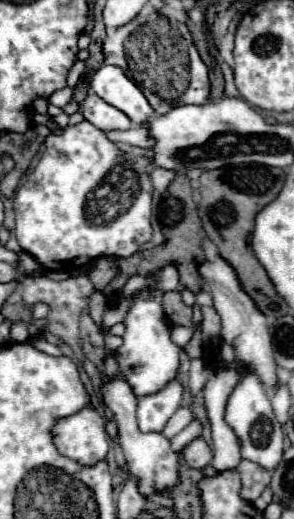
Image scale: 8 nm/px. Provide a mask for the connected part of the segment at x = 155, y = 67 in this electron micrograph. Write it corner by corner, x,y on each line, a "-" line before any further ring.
159,18
155,26
127,24
109,32
103,42
103,52
105,64
121,66
123,72
143,90
157,114
165,114
183,104
201,106
209,102
209,74
205,64
201,64
201,72
191,72
187,42
175,28
169,26
169,22
165,22
165,18

